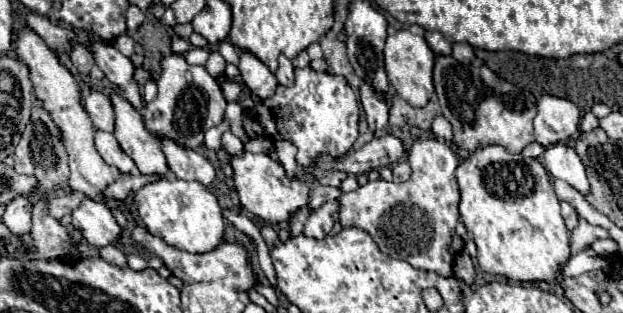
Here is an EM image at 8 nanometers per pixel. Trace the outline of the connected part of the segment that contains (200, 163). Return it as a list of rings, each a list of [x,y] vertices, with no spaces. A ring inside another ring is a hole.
[[[161,141],[163,153],[167,157],[167,165],[177,179],[183,181],[197,181],[207,189],[213,187],[215,169],[211,167],[209,159],[193,149],[179,149],[175,141]]]

